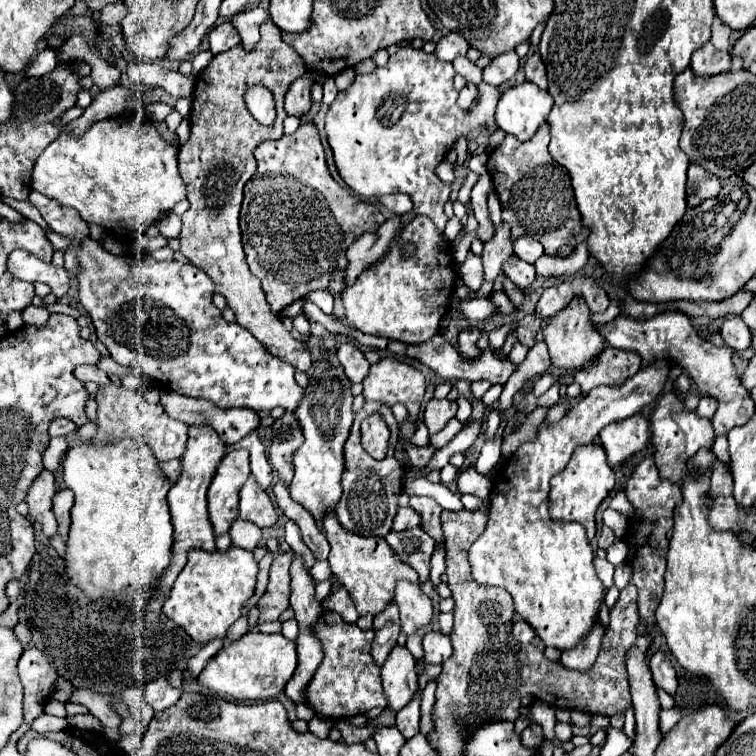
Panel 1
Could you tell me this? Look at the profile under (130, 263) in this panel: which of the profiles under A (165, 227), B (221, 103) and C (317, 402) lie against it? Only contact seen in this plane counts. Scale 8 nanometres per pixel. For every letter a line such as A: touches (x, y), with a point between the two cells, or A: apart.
A: apart
B: touches (265, 347)
C: touches (300, 401)

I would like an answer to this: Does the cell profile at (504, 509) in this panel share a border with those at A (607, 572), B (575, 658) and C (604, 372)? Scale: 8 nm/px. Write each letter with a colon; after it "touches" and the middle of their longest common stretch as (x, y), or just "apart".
A: touches (597, 573)
B: touches (583, 637)
C: touches (614, 385)

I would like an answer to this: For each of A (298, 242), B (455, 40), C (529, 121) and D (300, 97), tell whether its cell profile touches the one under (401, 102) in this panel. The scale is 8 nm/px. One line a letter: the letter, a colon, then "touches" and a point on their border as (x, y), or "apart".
A: touches (358, 196)
B: touches (441, 59)
C: touches (495, 111)
D: apart

